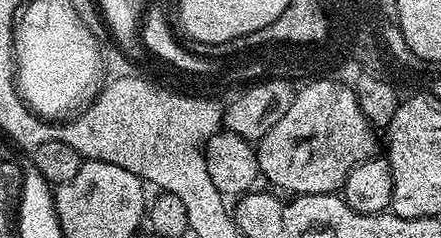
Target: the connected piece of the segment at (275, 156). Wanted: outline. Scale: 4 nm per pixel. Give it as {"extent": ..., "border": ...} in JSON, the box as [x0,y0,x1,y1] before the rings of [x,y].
{"extent":[257,85,376,195],"border":[[[339,85],[302,86],[296,92],[293,103],[289,103],[289,111],[281,115],[273,131],[269,131],[269,135],[257,142],[260,174],[264,178],[268,177],[276,185],[276,190],[288,189],[291,195],[342,190],[343,180],[351,168],[376,152],[375,133],[376,130],[365,119],[357,99],[351,101],[351,93],[347,93],[347,89],[339,89]]]}

